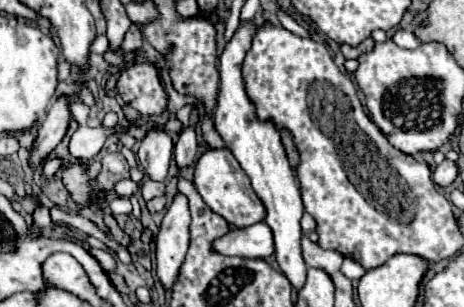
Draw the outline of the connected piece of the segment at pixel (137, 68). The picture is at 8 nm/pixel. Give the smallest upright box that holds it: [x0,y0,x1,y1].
[118,63,168,115]

